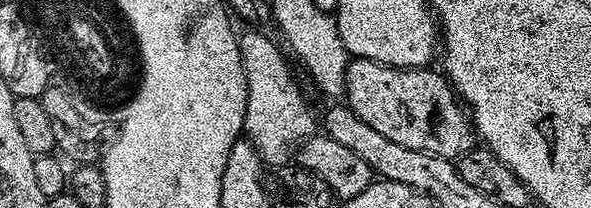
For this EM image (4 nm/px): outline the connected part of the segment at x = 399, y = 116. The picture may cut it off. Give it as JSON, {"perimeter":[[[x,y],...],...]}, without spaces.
{"perimeter":[[[354,58],[346,70],[345,105],[349,106],[352,112],[356,112],[356,116],[360,116],[364,124],[376,128],[376,132],[388,136],[388,140],[393,140],[403,148],[416,148],[420,152],[456,160],[460,155],[475,149],[476,135],[471,119],[458,95],[455,94],[453,86],[437,69],[435,70],[434,68],[405,70],[380,64],[376,60]]]}

